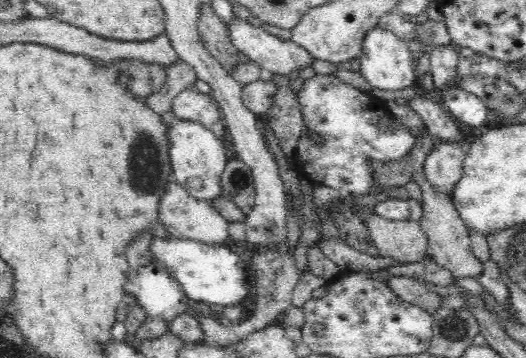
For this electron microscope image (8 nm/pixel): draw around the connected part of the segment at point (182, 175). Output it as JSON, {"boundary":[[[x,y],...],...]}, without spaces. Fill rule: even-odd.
{"boundary":[[[177,119],[167,127],[167,141],[169,141],[169,159],[171,159],[171,177],[173,181],[181,183],[189,195],[201,199],[201,201],[213,201],[223,193],[221,187],[221,175],[227,167],[225,157],[225,145],[223,139],[217,137],[209,127],[197,123],[197,121],[185,121]]]}

